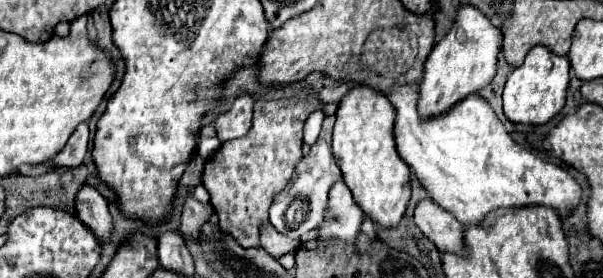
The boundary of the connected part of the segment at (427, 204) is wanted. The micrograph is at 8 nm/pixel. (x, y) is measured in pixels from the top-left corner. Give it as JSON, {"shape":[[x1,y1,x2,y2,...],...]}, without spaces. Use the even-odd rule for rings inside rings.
{"shape":[[423,199,417,203,415,225,437,245,441,253,463,251,463,225,453,215,449,215,449,211,437,207,433,199]]}

